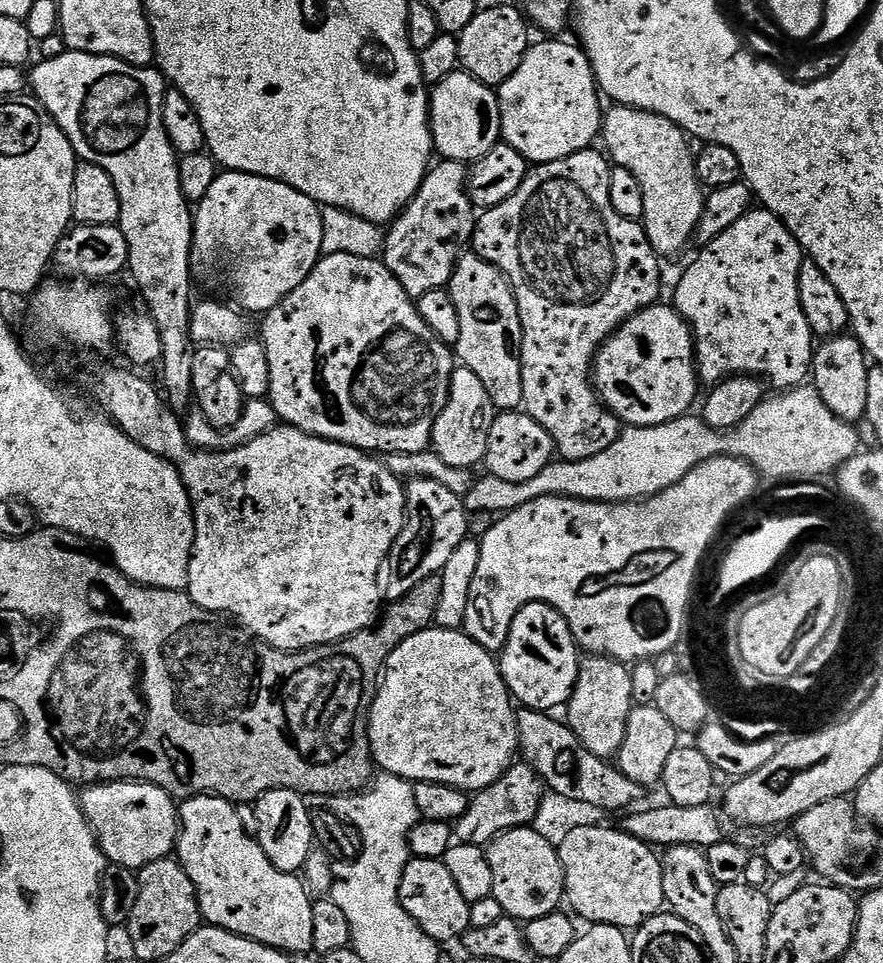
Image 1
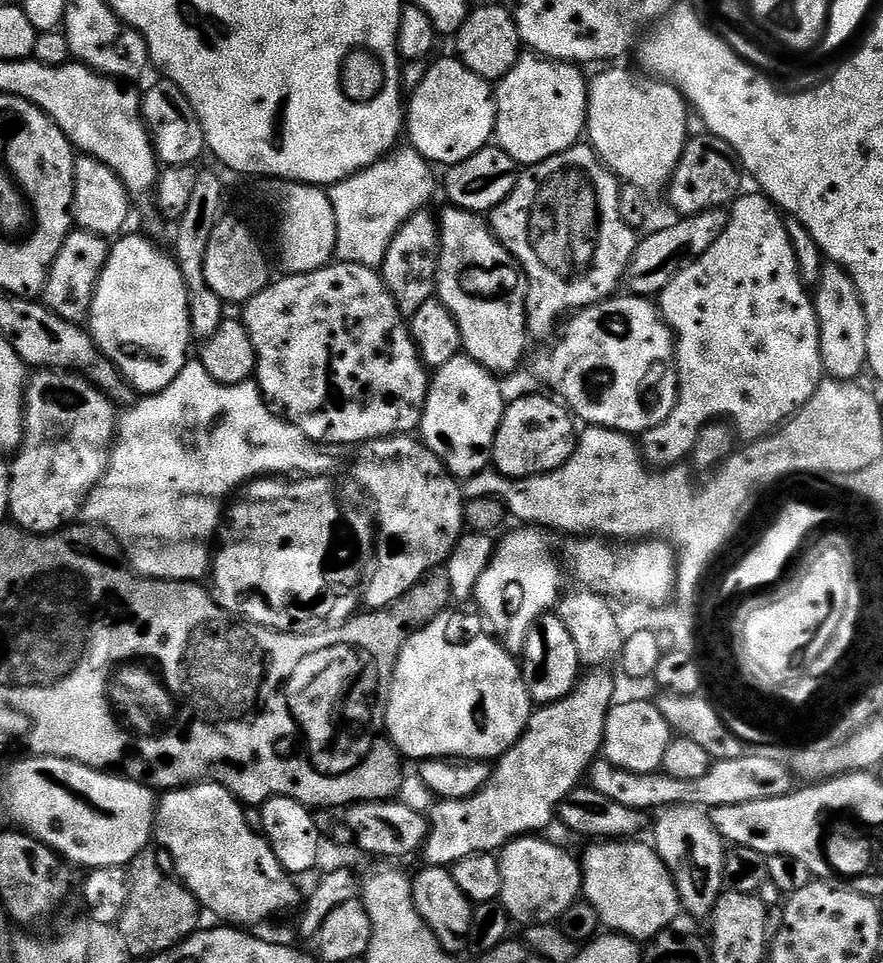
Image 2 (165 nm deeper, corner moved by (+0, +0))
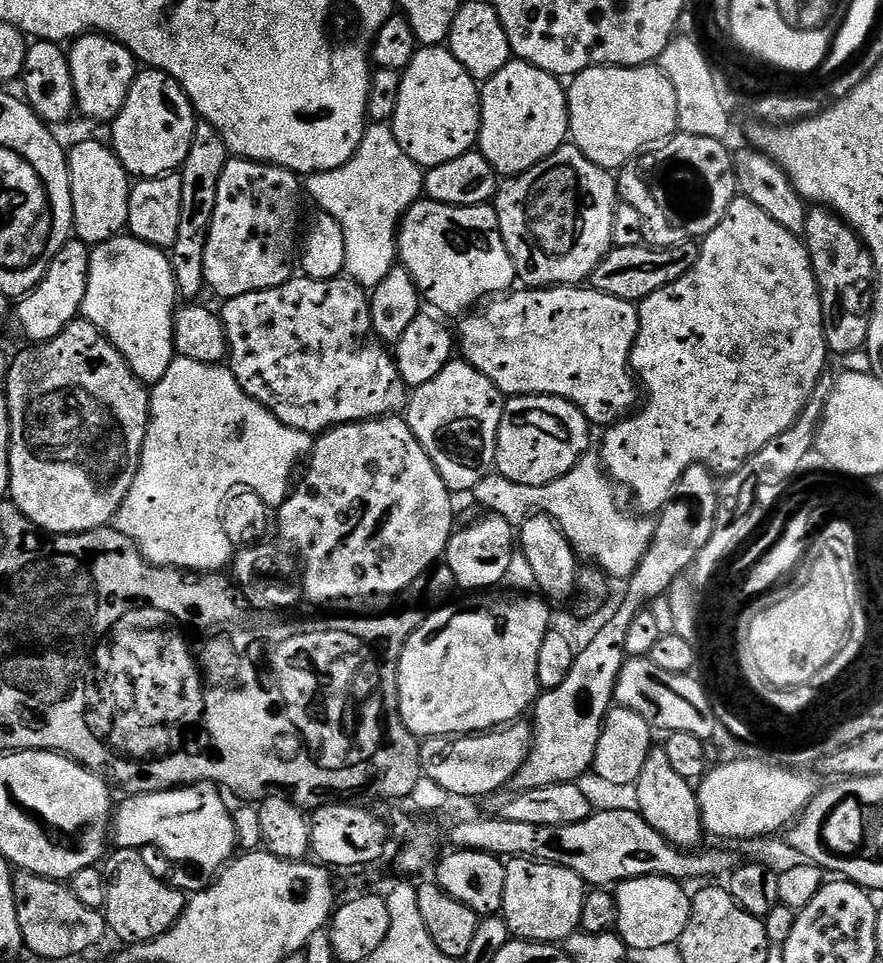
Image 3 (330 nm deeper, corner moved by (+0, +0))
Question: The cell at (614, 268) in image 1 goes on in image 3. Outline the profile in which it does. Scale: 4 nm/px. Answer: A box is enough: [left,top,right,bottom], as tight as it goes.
[494,146,618,288]

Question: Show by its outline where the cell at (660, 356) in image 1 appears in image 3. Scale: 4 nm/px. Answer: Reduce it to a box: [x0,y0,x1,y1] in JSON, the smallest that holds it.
[458,286,640,426]

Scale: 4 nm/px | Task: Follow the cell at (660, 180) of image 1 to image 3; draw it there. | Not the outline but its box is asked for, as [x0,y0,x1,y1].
[567,66,678,170]

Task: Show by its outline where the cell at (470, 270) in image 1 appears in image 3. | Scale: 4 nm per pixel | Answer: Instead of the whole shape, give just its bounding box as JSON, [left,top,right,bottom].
[396,198,517,317]

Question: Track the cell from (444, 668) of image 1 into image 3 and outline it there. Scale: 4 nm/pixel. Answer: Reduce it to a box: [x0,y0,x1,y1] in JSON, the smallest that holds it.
[398,594,553,738]

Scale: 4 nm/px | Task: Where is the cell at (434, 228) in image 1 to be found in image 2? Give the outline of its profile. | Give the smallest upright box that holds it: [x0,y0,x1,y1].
[378,210,440,318]

